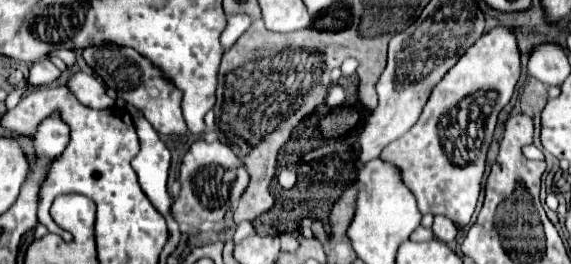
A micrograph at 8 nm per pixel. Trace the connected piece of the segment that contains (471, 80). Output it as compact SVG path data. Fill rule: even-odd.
M496 25L472 47L468 47L456 65L434 85L432 95L428 97L412 131L406 131L382 151L380 157L384 161L392 161L400 167L402 179L414 193L422 213L446 215L448 219L458 221L462 227L470 223L478 201L486 151L494 135L496 119L502 107L510 101L518 77L520 53L514 33L510 33L510 27L506 25ZM478 91L484 91L484 125L470 125L470 129L462 129L466 125L458 123L460 101Z

